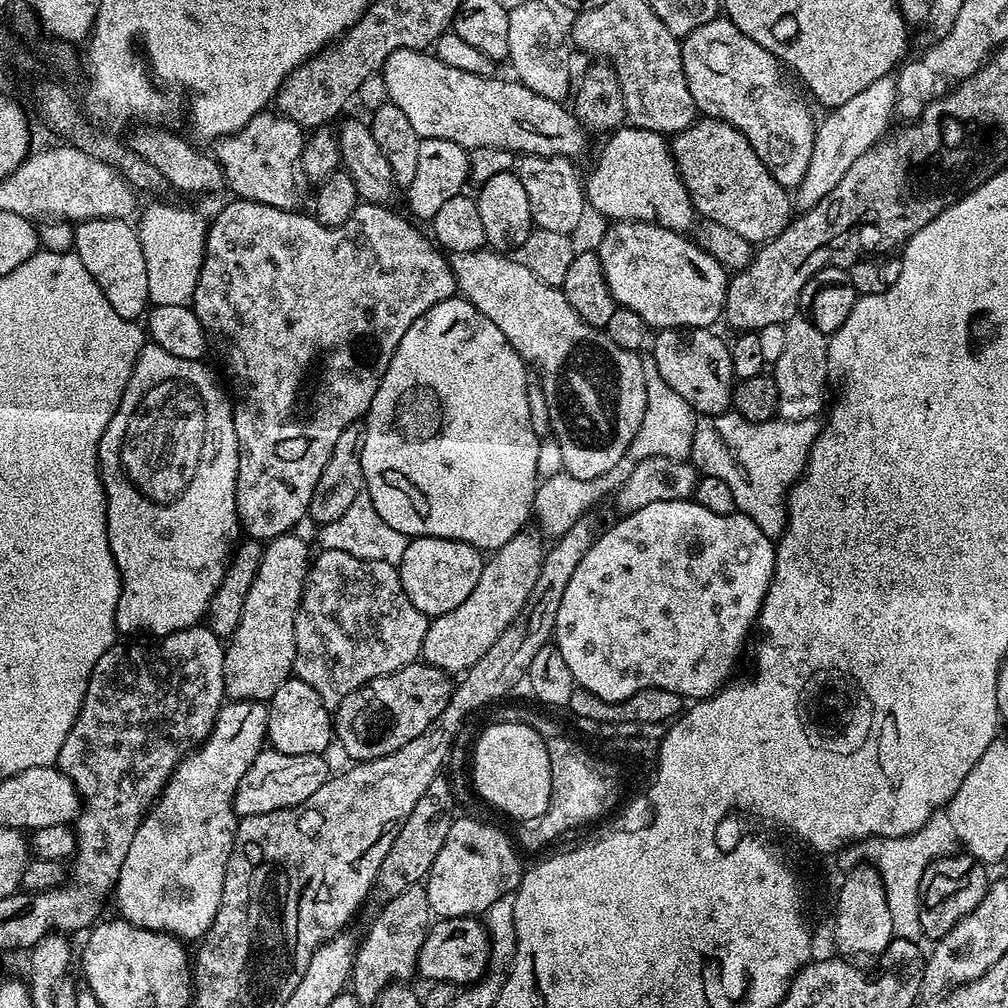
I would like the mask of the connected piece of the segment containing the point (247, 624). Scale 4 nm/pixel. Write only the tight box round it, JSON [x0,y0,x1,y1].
[224,534,310,701]

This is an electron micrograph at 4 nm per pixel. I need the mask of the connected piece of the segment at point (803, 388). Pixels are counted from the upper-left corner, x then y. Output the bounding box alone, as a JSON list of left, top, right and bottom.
[774,318,828,420]

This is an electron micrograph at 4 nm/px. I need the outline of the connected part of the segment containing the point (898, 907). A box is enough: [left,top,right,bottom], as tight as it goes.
[879,810,958,941]

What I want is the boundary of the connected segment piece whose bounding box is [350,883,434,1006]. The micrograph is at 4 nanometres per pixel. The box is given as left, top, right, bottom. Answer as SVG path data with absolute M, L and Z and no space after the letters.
M423 883L410 886L410 890L402 890L402 894L387 901L383 907L373 918L364 940L362 936L359 941L356 960L352 964L350 992L362 1006L375 1005L380 991L387 984L408 982L412 975L417 975L420 951L434 920L428 890Z

